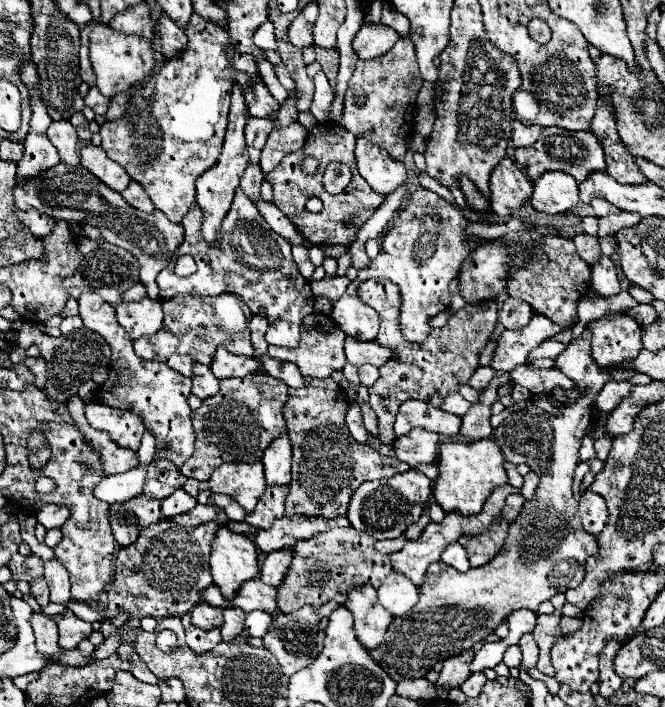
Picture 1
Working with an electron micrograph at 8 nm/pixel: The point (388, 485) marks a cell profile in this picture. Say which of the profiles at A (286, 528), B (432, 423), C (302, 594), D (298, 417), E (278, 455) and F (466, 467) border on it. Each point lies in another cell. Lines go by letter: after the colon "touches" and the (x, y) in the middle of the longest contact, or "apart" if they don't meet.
A: touches (348, 519)
B: apart
C: touches (364, 531)
D: touches (372, 480)
E: apart
F: touches (432, 491)

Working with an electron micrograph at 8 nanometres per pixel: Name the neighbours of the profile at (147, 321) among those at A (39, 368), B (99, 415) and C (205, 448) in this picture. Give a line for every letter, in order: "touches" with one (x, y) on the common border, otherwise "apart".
A: apart
B: apart
C: apart

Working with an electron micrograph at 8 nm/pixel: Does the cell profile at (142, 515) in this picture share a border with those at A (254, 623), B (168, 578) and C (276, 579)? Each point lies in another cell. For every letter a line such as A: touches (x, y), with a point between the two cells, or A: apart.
A: apart
B: touches (139, 534)
C: apart

